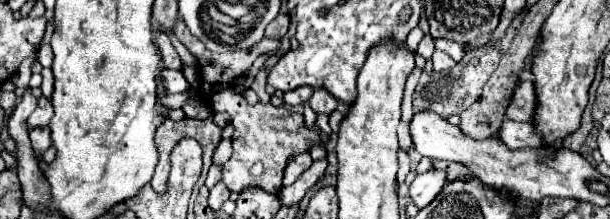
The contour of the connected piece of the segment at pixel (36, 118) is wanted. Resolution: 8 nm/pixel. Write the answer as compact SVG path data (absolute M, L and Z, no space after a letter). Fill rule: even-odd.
M39 98L39 106L37 110L27 118L27 128L41 128L41 126L49 126L49 120L53 116L53 106L47 98Z

